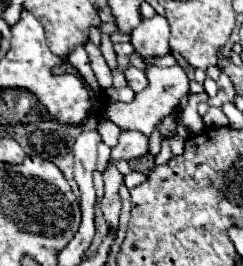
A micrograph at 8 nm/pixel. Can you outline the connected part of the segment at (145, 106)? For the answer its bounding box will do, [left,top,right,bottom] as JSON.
[107,64,189,136]

